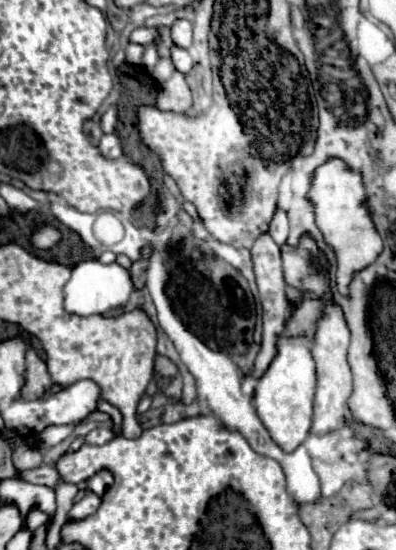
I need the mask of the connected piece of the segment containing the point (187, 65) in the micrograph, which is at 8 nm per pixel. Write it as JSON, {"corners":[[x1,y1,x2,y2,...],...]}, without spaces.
{"corners":[[171,47,171,59,173,59,173,65,175,65,175,69,179,71,179,73,183,73,183,75,187,75,189,71,191,71,191,67,193,67,193,59,191,59,191,55,185,51,185,49,181,49,181,47]]}

